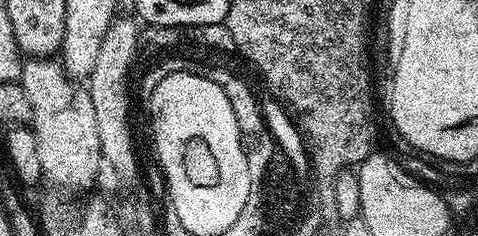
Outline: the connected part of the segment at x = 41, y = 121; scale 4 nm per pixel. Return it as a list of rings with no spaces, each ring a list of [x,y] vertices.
[[[54,57],[27,58],[22,64],[20,82],[24,93],[28,93],[28,101],[32,101],[30,123],[36,137],[36,150],[40,152],[40,169],[45,182],[50,182],[54,187],[92,186],[98,170],[104,167],[104,160],[100,149],[100,132],[96,130],[96,112],[89,90],[81,82],[71,79],[61,62]]]

